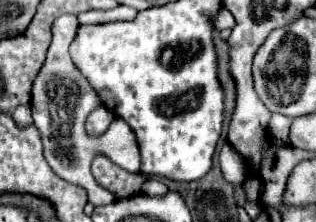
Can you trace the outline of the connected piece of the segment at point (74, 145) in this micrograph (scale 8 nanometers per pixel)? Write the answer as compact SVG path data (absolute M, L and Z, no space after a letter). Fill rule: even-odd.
M76 16L58 18L52 25L52 44L50 45L44 65L41 67L32 85L32 117L36 123L36 129L40 131L42 145L44 145L44 157L52 171L82 189L86 189L88 203L92 205L108 205L114 201L114 195L110 191L104 191L90 173L92 155L108 155L113 163L128 171L140 171L140 149L138 139L134 131L128 127L128 123L120 117L116 117L108 131L101 136L86 135L84 121L88 113L102 107L102 99L96 93L96 89L84 79L80 69L72 63L69 55L69 46L76 37L78 31L78 19ZM52 80L52 83L48 83Z

